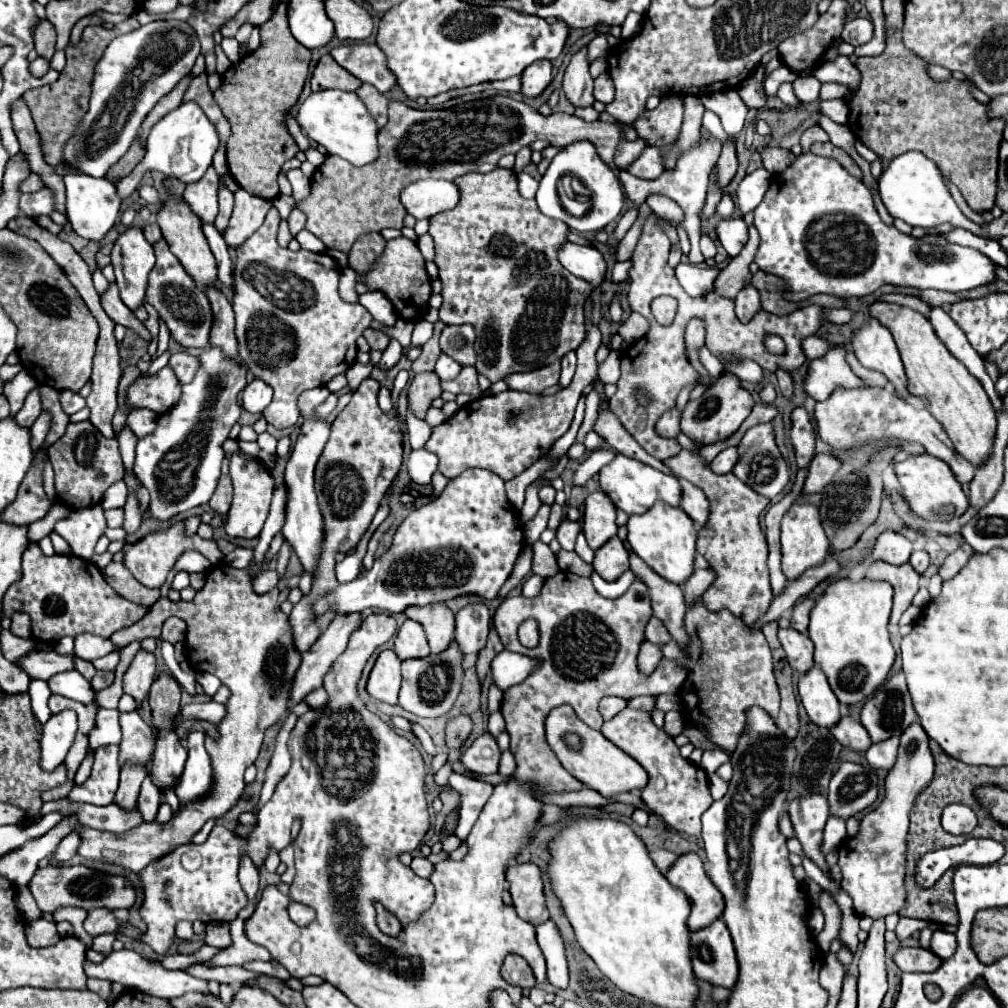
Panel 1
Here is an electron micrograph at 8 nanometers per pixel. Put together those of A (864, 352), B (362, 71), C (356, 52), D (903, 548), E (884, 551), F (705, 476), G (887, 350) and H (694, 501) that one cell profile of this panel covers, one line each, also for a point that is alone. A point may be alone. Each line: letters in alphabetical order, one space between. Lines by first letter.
A G
B C
D E
F
H

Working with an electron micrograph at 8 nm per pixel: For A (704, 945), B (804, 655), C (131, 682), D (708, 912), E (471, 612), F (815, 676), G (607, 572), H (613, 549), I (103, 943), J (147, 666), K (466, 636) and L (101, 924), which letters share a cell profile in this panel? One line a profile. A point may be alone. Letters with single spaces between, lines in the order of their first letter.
A
B
C J
D
E K
F
G H
I
L

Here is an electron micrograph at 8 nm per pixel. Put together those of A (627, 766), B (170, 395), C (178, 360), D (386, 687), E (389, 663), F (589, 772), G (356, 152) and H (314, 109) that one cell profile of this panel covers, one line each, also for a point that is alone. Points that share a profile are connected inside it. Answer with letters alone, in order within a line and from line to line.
A F
B
C
D E
G H

